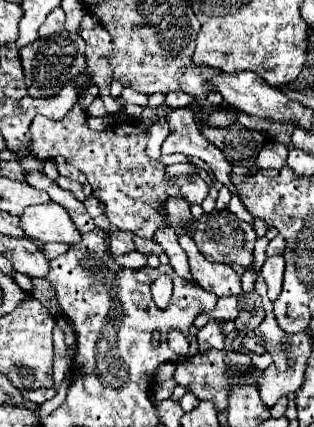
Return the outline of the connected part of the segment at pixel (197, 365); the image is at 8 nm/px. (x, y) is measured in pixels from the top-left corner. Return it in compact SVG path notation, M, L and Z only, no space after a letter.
M208 351L206 355L194 355L188 357L180 363L176 363L176 371L174 371L174 381L186 389L190 389L190 393L194 393L198 399L202 401L212 401L216 405L218 411L226 411L228 407L228 383L230 377L226 375L226 367L234 363L234 365L252 365L250 357L244 353L234 353L234 351Z

